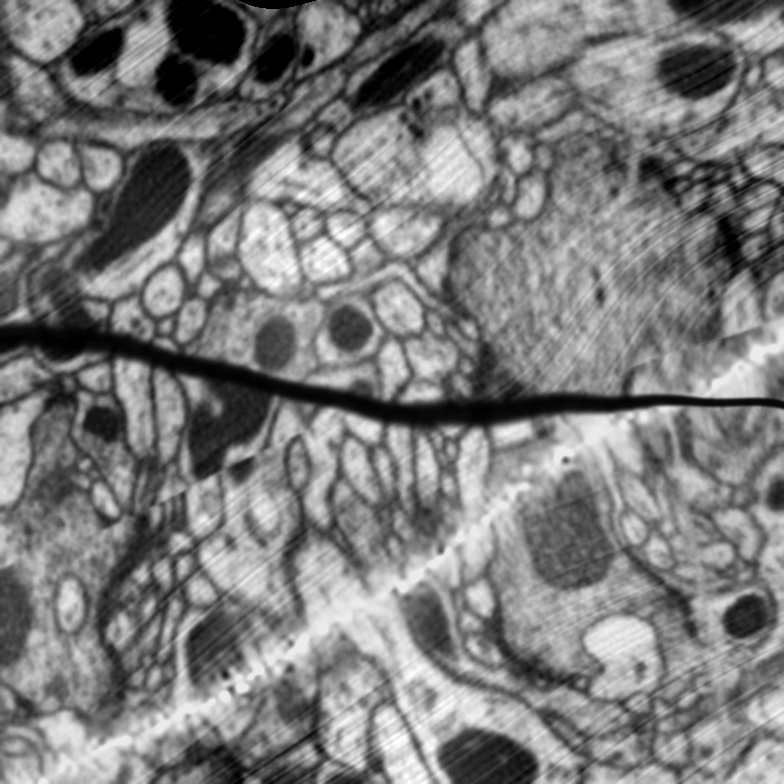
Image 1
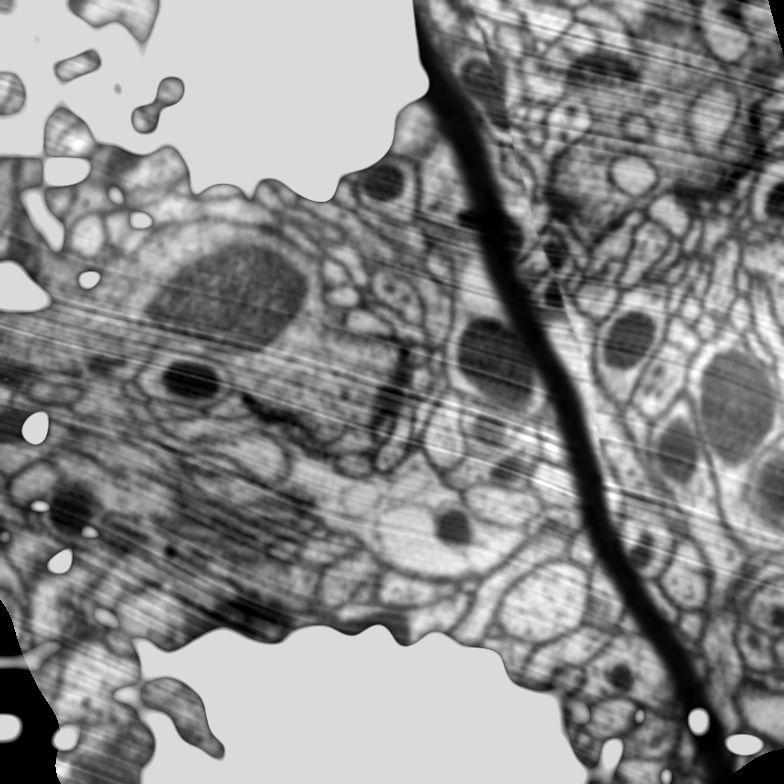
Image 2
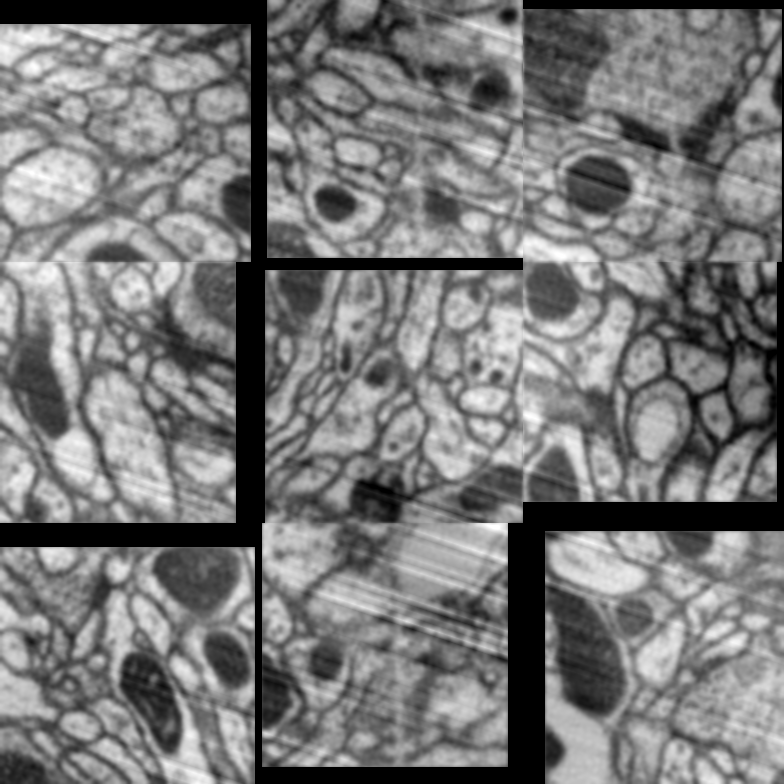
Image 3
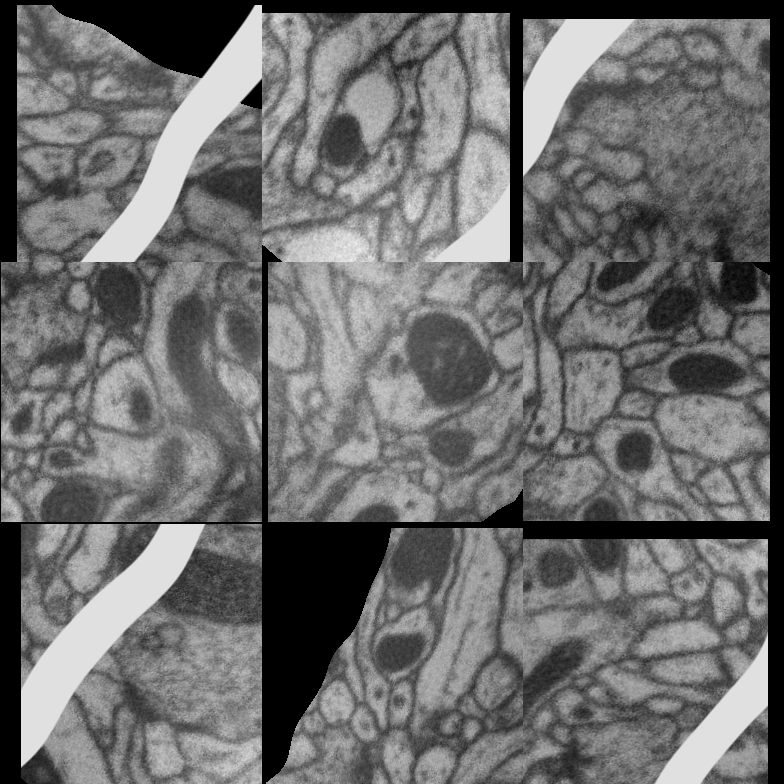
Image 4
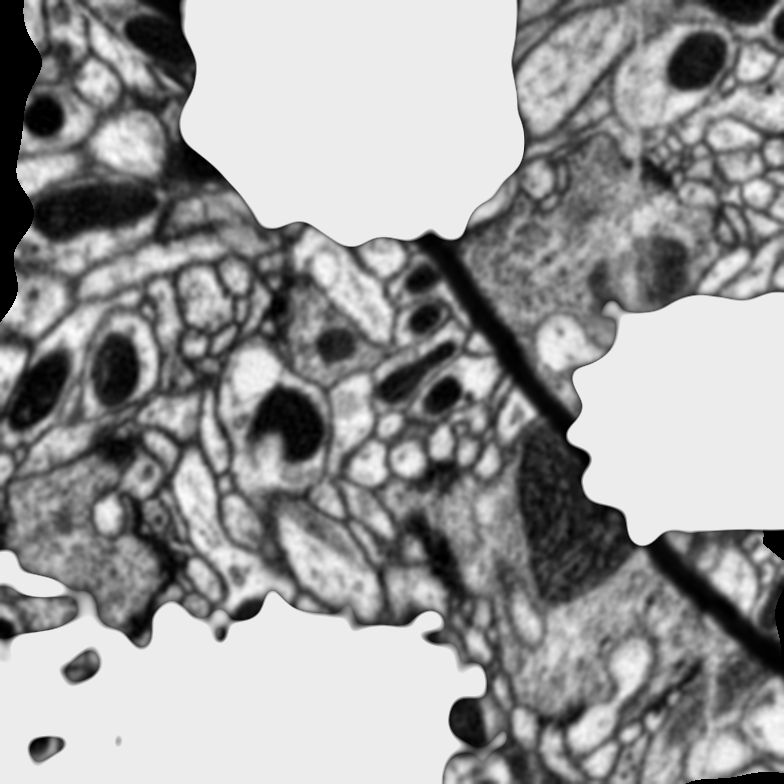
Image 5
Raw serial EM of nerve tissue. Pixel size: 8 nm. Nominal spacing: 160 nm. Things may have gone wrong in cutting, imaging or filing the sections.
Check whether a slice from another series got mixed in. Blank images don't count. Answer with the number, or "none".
none

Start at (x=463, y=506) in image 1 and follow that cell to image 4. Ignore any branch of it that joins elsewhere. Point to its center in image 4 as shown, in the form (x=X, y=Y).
(x=86, y=567)

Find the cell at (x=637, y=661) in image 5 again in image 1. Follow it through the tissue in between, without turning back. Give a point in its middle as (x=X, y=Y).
(x=623, y=641)

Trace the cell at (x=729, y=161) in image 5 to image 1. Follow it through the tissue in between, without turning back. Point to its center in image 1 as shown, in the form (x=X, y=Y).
(x=757, y=195)

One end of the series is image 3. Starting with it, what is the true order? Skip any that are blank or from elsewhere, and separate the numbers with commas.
3, 2, 4, 1, 5

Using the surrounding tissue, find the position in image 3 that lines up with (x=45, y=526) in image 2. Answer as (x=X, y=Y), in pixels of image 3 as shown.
(x=514, y=85)

